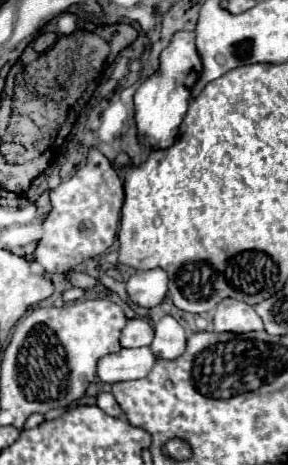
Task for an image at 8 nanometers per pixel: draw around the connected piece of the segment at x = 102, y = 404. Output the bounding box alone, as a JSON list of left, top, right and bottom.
[98,392,124,418]

